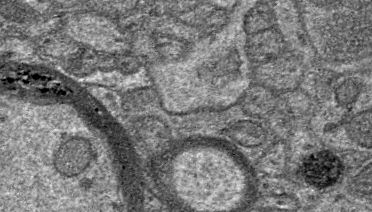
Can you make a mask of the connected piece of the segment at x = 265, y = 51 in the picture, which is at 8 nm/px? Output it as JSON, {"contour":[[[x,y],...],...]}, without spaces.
{"contour":[[[275,27],[257,32],[248,37],[247,53],[254,65],[273,59],[284,51],[284,41]]]}

